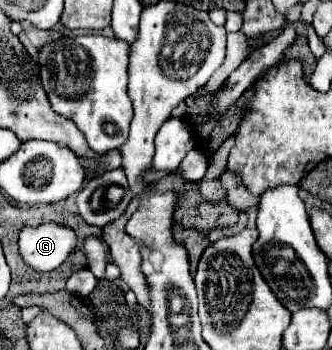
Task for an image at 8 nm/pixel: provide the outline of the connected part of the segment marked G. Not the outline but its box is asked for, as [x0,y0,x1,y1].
[19,222,77,272]

